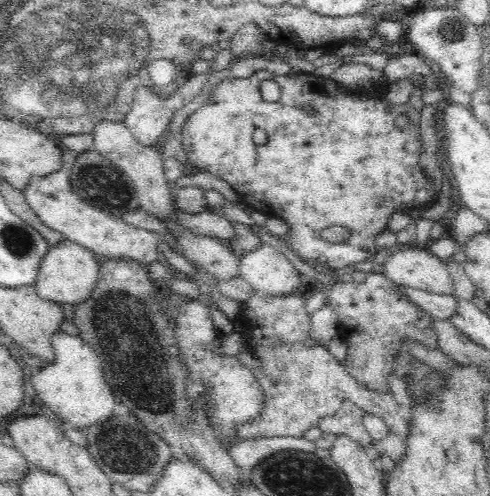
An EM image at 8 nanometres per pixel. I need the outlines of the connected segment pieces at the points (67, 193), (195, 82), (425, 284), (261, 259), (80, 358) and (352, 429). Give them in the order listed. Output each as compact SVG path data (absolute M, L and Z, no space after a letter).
M58 170L43 177L30 177L28 186L22 191L27 205L39 217L42 224L94 254L109 259L128 258L147 265L160 259L157 252L158 236L152 235L144 228L122 222L121 217L112 216L86 204L74 192L69 175L64 171Z
M191 74L169 97L162 97L156 88L148 86L138 87L134 91L133 101L130 104L130 109L126 111L123 123L126 125L126 128L130 129L130 132L140 144L150 146L155 142L159 142L162 134L167 130L174 113L178 112L180 108L186 106L189 102L192 102L199 95L198 92L200 90L198 88L200 88L202 82L204 82L202 76L193 76Z
M404 246L392 249L392 254L377 267L377 271L392 283L404 287L444 295L454 290L454 281L448 273L448 260L436 259L424 249Z
M268 245L258 246L252 252L244 252L240 256L238 275L256 291L272 296L302 288L301 285L306 280L284 254Z
M61 330L51 336L51 345L54 360L37 369L36 374L30 378L30 384L39 398L56 416L60 416L59 422L82 432L86 427L111 419L118 400L114 399L112 390L105 381L94 349L80 335L70 335Z
M344 400L336 414L320 419L317 422L317 426L324 433L344 434L363 447L367 447L372 444L374 438L366 432L363 414L364 411L353 402Z

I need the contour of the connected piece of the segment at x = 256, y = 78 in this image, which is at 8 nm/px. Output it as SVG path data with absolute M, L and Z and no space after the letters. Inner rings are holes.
M257 70L252 73L252 76L248 78L232 78L226 76L224 80L220 80L214 90L211 90L206 104L202 104L198 110L194 110L184 126L182 126L182 144L186 151L186 157L188 160L199 170L212 173L225 180L236 194L238 194L241 202L246 202L249 206L258 212L267 213L275 216L276 218L282 218L283 221L289 226L286 236L280 237L279 241L284 241L289 249L295 251L304 261L314 264L317 261L324 261L326 270L342 269L343 267L349 267L355 263L368 260L370 257L377 253L377 244L375 242L376 236L379 232L387 229L388 221L391 214L395 212L407 213L414 207L426 207L430 208L434 206L438 200L438 196L442 193L446 193L446 190L435 190L433 184L428 182L428 178L422 174L422 170L418 168L418 158L420 158L420 152L422 152L422 140L420 140L420 129L416 123L414 128L394 126L394 120L398 114L402 114L404 110L412 110L408 103L402 103L399 105L392 105L385 99L386 88L382 92L377 92L376 87L370 89L364 89L362 86L358 88L345 88L336 81L330 79L324 79L314 73L294 73L291 74L274 74L268 72L268 70ZM262 80L275 80L280 87L281 97L278 102L266 102L262 100L260 96L260 82ZM304 104L309 104L315 108L315 114L307 114L300 108ZM256 128L262 128L267 134L267 142L265 144L256 144L252 140L253 132ZM329 226L346 226L350 229L350 238L348 241L344 241L342 244L332 244L324 241L321 238L320 232L324 228Z

